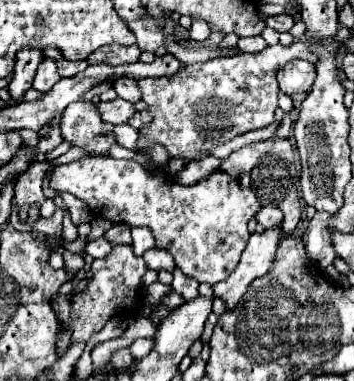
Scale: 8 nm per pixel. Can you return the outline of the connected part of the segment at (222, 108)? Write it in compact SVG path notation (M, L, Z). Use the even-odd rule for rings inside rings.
M295 42L288 48L276 44L256 54L240 52L232 58L190 64L172 78L138 80L142 100L148 104L152 116L152 122L140 128L138 148L150 150L160 144L170 158L194 162L208 156L210 148L216 144L224 144L250 130L266 128L274 120L274 110L278 108L276 70L292 60L318 62L318 57L304 42Z

